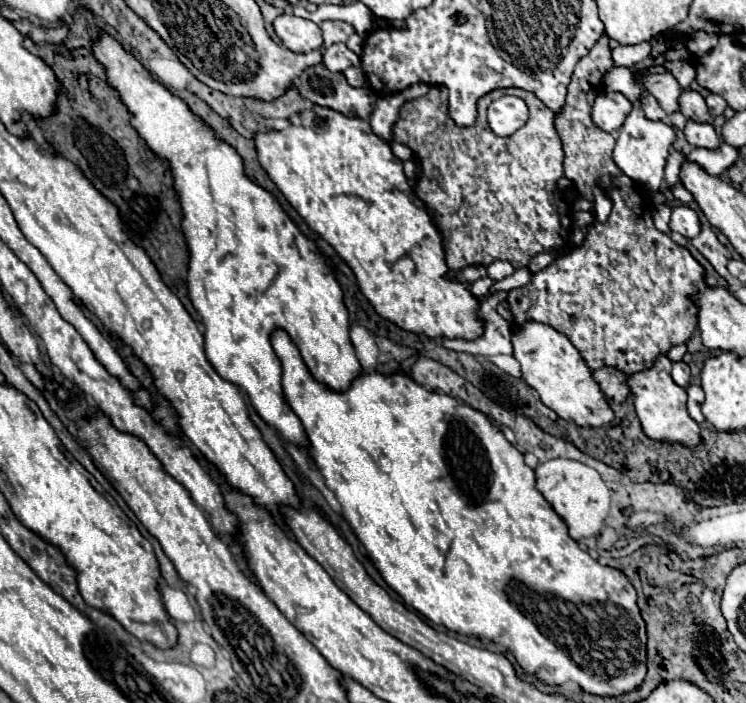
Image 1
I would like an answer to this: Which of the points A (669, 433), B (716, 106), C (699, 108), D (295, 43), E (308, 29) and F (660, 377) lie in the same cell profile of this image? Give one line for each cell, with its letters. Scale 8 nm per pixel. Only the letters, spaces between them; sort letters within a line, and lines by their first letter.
A F
B
C
D E

